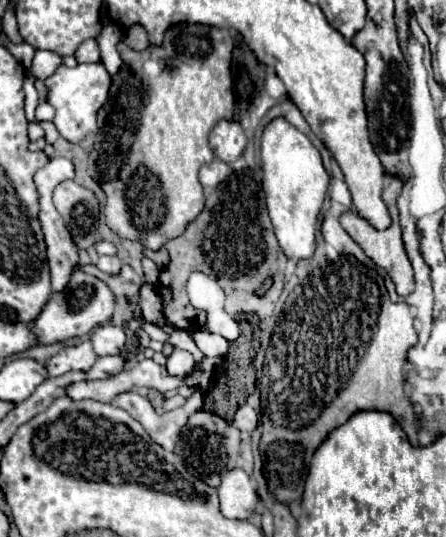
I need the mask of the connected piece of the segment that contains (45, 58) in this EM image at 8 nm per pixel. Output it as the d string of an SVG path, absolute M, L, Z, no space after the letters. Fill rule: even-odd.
M37 50L33 56L31 66L27 68L29 74L33 74L35 78L45 80L47 76L51 76L57 68L61 66L61 58L55 52L45 52L45 50Z

